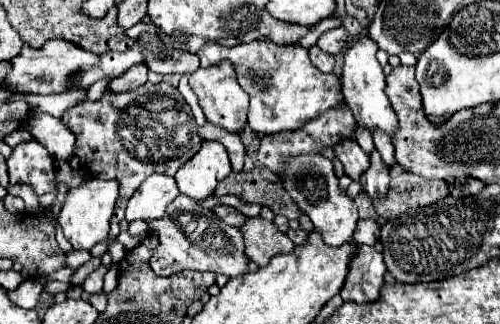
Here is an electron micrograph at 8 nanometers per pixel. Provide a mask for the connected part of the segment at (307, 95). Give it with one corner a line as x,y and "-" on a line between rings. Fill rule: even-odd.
207,41
199,49
201,67
213,67
223,59
231,61
237,73
237,83
249,93
249,127
259,135
275,135
281,131
297,131
305,123
317,119
321,113
345,107
345,99
341,93
341,77
335,73
319,71
309,55
307,49
301,45
279,47
267,41
255,43
241,43
235,47
225,47
215,41

